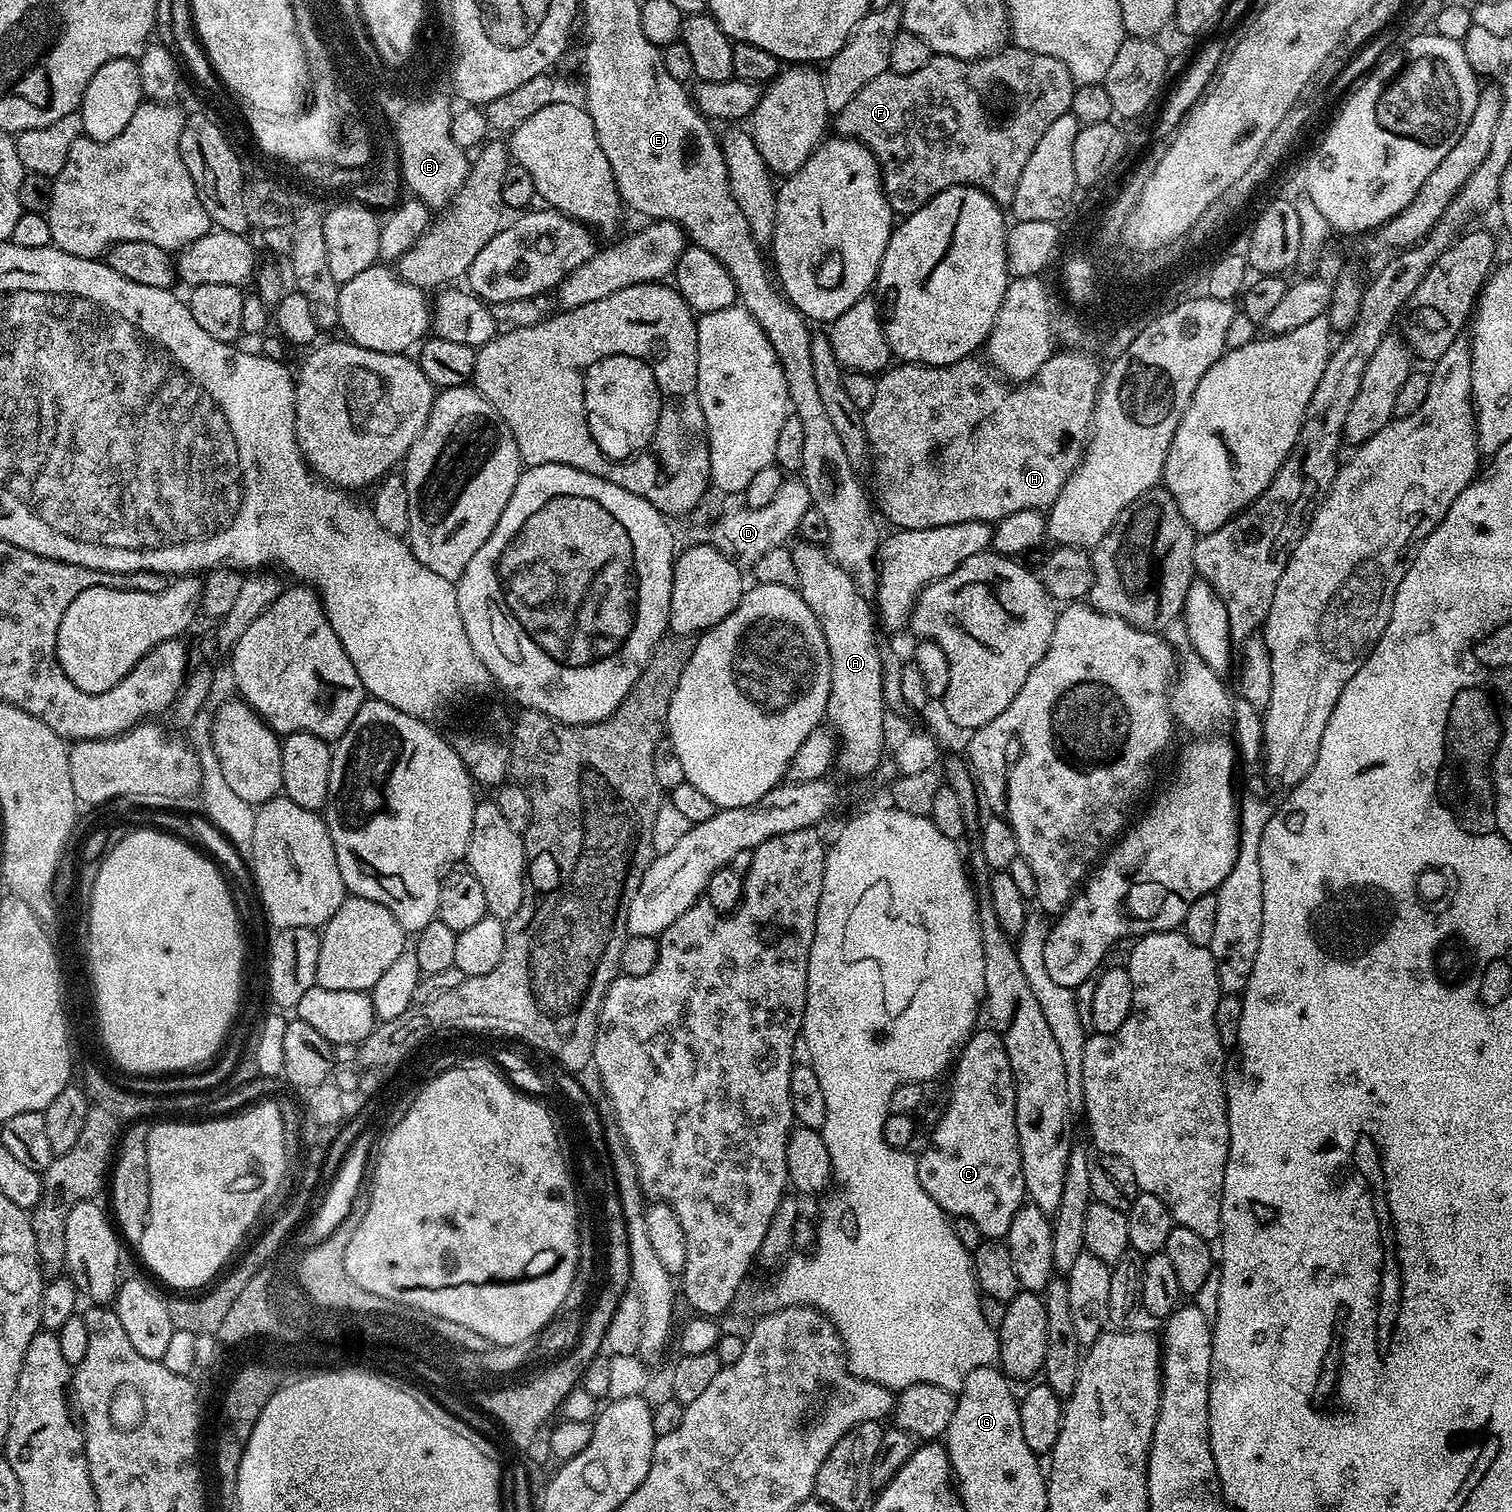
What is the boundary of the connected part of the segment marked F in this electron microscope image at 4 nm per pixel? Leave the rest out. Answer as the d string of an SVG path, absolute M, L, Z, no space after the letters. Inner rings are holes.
M1005 46L978 60L932 55L914 74L886 71L862 86L840 112L835 113L834 128L841 137L858 140L872 152L880 165L884 195L893 213L916 212L942 190L959 184L981 188L1001 206L1011 205L1018 178L1030 159L1034 146L1047 128L1062 114L1070 111L1072 96L1077 90L1070 70L1046 54L1025 48Z

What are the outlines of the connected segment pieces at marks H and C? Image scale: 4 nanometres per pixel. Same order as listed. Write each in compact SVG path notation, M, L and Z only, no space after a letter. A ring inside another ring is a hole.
M1054 354L1054 355L1053 355L1053 356L1052 356L1052 357L1050 357L1050 359L1049 359L1049 360L1048 360L1048 368L1040 368L1040 370L1039 370L1039 372L1038 372L1038 373L1037 373L1037 374L1036 374L1036 375L1035 375L1035 376L1034 376L1034 377L1033 377L1033 379L1031 379L1031 380L1028 380L1028 381L1023 381L1023 382L1022 382L1022 383L1019 383L1019 384L1018 384L1018 385L1017 385L1017 386L1015 386L1015 385L1012 385L1012 384L1009 384L1009 383L1006 383L1006 382L1005 382L1005 381L1004 381L1004 380L1003 380L1003 379L1001 379L1001 377L1000 377L1000 376L999 376L999 375L997 375L997 373L996 373L996 372L995 372L995 371L993 371L993 369L992 369L992 368L991 368L991 367L989 367L989 365L988 365L988 364L987 364L987 363L985 363L985 361L984 361L984 360L983 360L983 359L981 359L981 360L982 360L982 361L980 361L980 360L976 360L976 359L977 359L977 357L976 357L976 356L975 356L975 355L970 355L970 356L968 356L968 357L967 357L967 358L965 358L965 359L964 359L964 360L959 360L959 361L958 361L958 362L954 362L954 363L953 363L953 364L943 364L943 365L942 365L942 366L938 366L938 367L937 367L937 368L929 368L929 367L928 367L928 365L926 365L926 364L909 364L909 363L907 363L907 362L900 362L900 363L897 363L897 364L896 364L896 365L895 365L895 366L896 366L896 367L897 367L897 368L895 368L895 366L892 366L892 367L889 367L889 368L888 368L888 369L887 369L887 371L885 371L885 372L884 372L884 373L883 373L883 375L881 375L881 376L880 376L880 377L879 377L879 379L877 379L877 382L876 382L876 389L875 389L875 390L874 390L874 402L870 402L870 406L869 406L869 407L868 407L868 408L867 408L867 409L866 409L866 410L865 410L865 411L864 411L864 412L863 412L863 414L864 414L864 425L865 425L865 426L866 426L866 434L867 434L867 435L868 435L868 447L869 447L869 449L870 449L870 472L873 472L873 474L874 474L874 475L876 475L876 498L875 498L875 494L874 494L874 500L875 500L875 503L876 503L876 504L877 504L877 505L878 505L878 508L879 508L879 504L878 504L878 503L880 503L880 508L881 508L881 510L882 510L882 511L884 511L884 516L885 516L885 518L886 518L886 519L888 519L888 520L889 520L889 522L890 522L890 523L892 523L892 524L896 524L896 525L892 525L892 526L895 526L895 527L896 527L896 528L897 528L897 529L900 529L900 530L906 530L906 529L930 529L930 528L933 528L933 527L934 527L934 526L950 526L950 525L951 525L951 524L957 524L957 523L958 523L958 522L970 522L970 521L971 521L971 520L980 520L980 521L982 521L982 522L984 522L984 523L991 523L991 524L994 524L994 523L996 523L996 522L998 522L998 521L999 521L999 520L1001 520L1001 519L1003 519L1003 518L1004 518L1004 517L1008 517L1008 515L1010 515L1010 514L1012 514L1012 513L1016 513L1016 512L1018 512L1018 511L1022 511L1022 510L1024 510L1024 509L1039 509L1039 508L1040 508L1040 507L1043 507L1043 505L1042 505L1042 504L1044 504L1044 506L1051 506L1051 505L1052 505L1052 504L1053 504L1053 503L1055 503L1055 501L1056 501L1056 500L1057 500L1057 496L1058 496L1058 494L1060 494L1060 493L1061 493L1061 490L1062 490L1062 486L1064 486L1064 485L1065 485L1065 483L1066 483L1066 482L1067 482L1067 481L1068 481L1068 480L1069 480L1069 476L1070 476L1070 474L1072 474L1072 473L1073 473L1073 471L1074 471L1074 470L1075 470L1075 468L1076 468L1076 467L1077 467L1077 465L1079 465L1079 464L1080 464L1080 459L1081 459L1081 457L1082 457L1082 456L1083 456L1083 454L1084 454L1084 450L1085 450L1085 448L1086 448L1086 447L1087 447L1087 442L1088 442L1088 440L1089 440L1089 438L1090 438L1090 431L1091 431L1091 425L1092 425L1092 416L1093 416L1093 410L1094 410L1094 408L1095 408L1095 407L1096 407L1096 398L1097 398L1097 394L1098 394L1098 392L1099 392L1099 387L1098 387L1098 386L1097 386L1097 385L1096 385L1096 366L1095 366L1095 364L1092 364L1092 362L1091 362L1091 360L1088 360L1088 358L1087 358L1087 357L1083 357L1083 356L1062 356L1062 357L1059 357L1059 356L1057 356L1057 355L1055 355L1055 354Z
M995 1030L980 1031L973 1031L955 1057L956 1070L952 1074L952 1093L948 1096L948 1105L924 1153L916 1156L916 1165L922 1190L934 1198L936 1205L945 1214L952 1218L966 1218L978 1226L981 1237L998 1240L1007 1237L1010 1222L1014 1222L1014 1214L1018 1214L1025 1203L1026 1193L1016 1133L1016 1086L1012 1082L1012 1067L1004 1044L1000 1041L1000 1033Z

